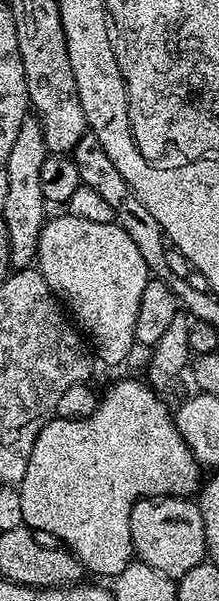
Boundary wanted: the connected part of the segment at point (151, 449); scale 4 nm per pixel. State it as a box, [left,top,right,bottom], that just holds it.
[19,378,203,580]

